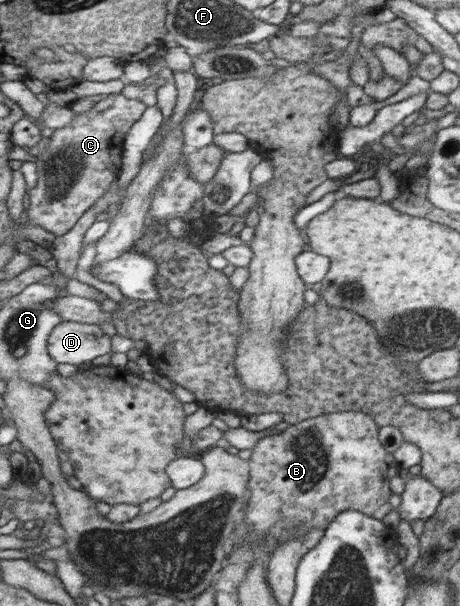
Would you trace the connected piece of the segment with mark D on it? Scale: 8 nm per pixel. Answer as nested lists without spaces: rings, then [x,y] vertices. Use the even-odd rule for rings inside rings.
[[[62,321],[50,333],[47,352],[57,364],[82,365],[112,352],[111,337],[96,324]]]

